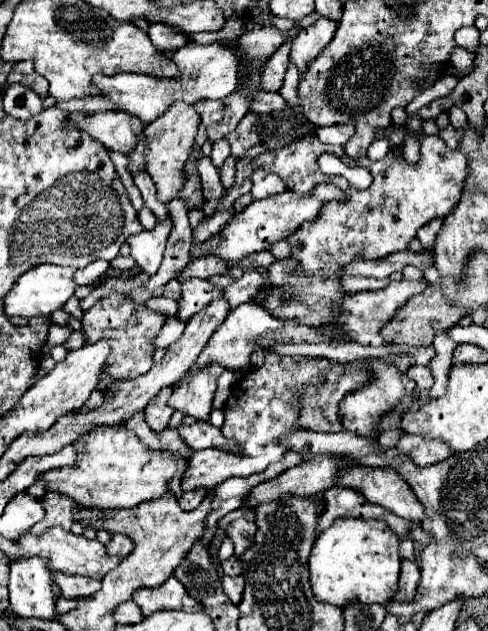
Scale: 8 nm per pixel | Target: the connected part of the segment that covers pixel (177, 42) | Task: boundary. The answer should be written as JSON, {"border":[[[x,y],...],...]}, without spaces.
{"border":[[[153,22],[147,30],[147,36],[159,52],[173,52],[187,44],[185,34],[177,34],[177,32],[173,32],[171,26],[165,26],[161,22]]]}

